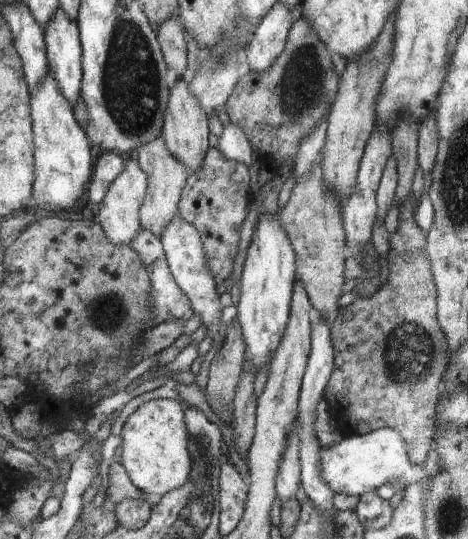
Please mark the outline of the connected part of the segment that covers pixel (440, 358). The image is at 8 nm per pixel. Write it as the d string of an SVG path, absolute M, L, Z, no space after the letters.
M413 192L399 207L398 227L396 231L390 235L390 247L387 254L388 263L388 279L386 284L381 286L372 296L359 296L351 304L338 309L330 323L331 345L333 348L333 369L328 379L326 388L323 390L323 398L330 404L330 398L334 398L338 402L338 412L344 412L346 422L350 422L350 428L364 428L364 430L356 430L356 432L374 432L376 429L389 428L397 432L407 444L407 456L410 464L424 465L428 452L434 448L435 437L437 436L437 416L436 407L442 396L441 384L444 380L447 366L451 363L452 352L450 352L449 342L446 338L445 331L442 330L440 320L437 318L437 285L433 281L432 263L429 261L428 255L428 238L420 232L418 224L414 222L414 210L418 200L414 198Z

